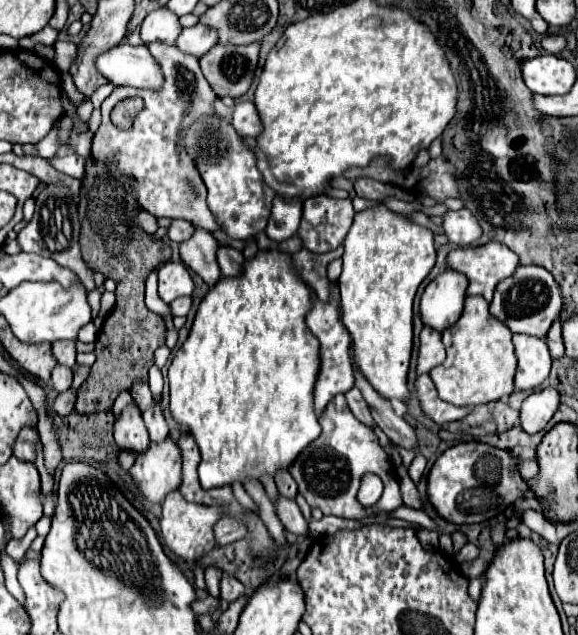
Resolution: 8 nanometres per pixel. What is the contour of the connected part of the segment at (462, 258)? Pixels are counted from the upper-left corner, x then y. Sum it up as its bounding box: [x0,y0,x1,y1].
[446,241,518,301]

